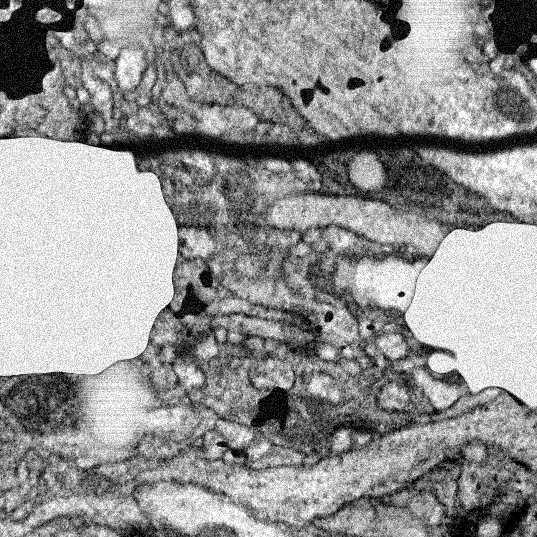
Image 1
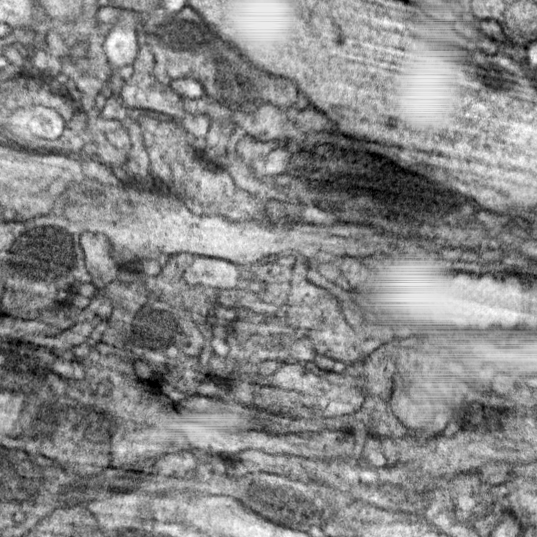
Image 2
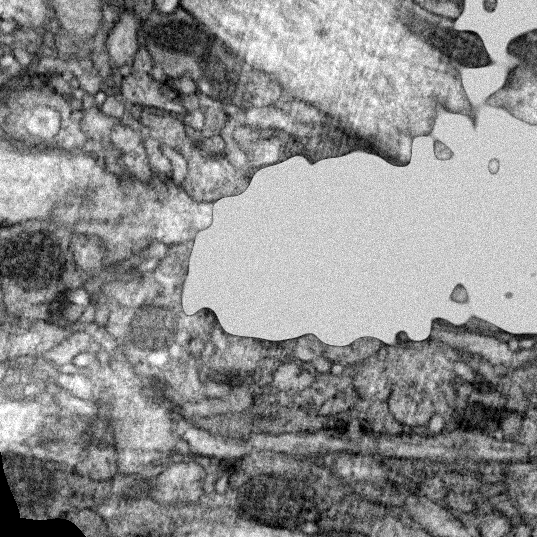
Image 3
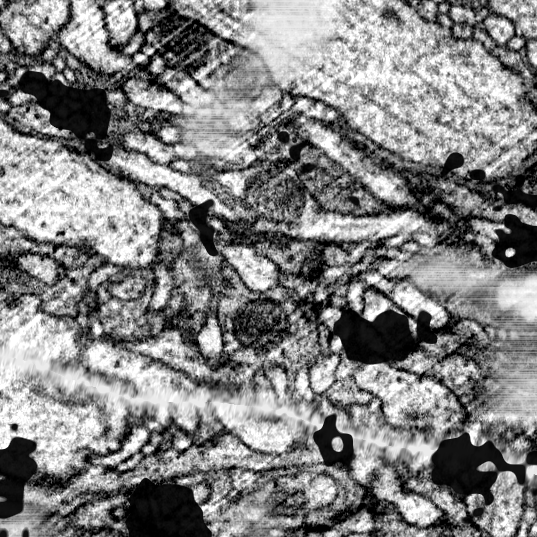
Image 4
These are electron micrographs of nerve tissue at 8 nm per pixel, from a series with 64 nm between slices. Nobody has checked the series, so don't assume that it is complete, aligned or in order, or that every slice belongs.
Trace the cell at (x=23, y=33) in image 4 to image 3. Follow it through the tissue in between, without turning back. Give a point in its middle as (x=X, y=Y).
(x=28, y=8)

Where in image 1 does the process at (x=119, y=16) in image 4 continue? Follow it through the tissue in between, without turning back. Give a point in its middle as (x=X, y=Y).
(x=129, y=71)

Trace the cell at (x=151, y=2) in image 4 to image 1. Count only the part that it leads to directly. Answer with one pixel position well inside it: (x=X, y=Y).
(x=183, y=18)

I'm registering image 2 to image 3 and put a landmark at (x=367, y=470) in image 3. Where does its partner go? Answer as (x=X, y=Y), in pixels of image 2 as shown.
(x=375, y=476)

